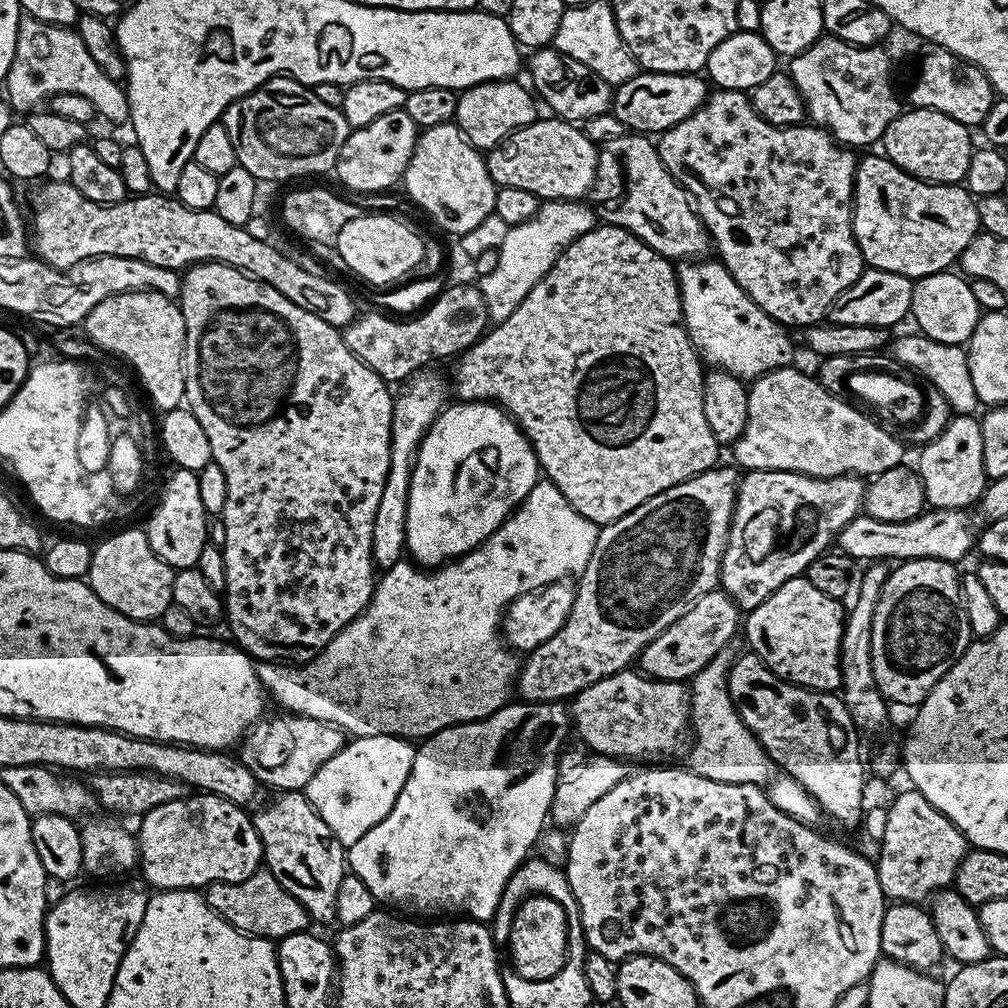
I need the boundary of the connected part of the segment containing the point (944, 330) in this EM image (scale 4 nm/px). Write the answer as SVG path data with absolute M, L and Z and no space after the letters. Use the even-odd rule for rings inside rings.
M955 271L921 276L912 285L911 319L916 319L916 324L920 327L917 329L923 335L934 338L938 342L967 345L981 315L982 309L978 306L978 302L974 302L971 283Z

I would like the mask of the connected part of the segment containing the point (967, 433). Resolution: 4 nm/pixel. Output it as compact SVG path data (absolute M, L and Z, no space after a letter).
M953 415L935 440L919 449L918 471L924 487L925 501L933 509L958 508L968 510L983 496L986 487L982 462L982 430L975 415Z

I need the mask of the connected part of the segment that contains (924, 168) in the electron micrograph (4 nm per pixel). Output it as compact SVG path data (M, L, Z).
M909 107L886 126L882 152L901 170L920 180L929 180L931 184L960 184L974 151L968 132L971 132L969 125L954 122L954 118L938 110Z

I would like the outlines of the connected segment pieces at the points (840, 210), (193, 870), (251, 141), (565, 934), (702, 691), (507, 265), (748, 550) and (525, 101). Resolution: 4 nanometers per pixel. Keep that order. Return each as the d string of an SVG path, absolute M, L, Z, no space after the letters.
M722 88L709 91L707 100L701 108L694 110L694 114L690 114L690 118L678 122L670 130L659 133L655 146L666 170L670 170L670 174L688 192L693 208L700 215L700 220L708 231L708 239L714 252L716 248L715 255L719 263L723 264L726 271L732 275L734 282L742 286L744 293L778 323L791 326L793 329L796 327L796 330L803 330L809 324L821 323L832 308L832 303L865 272L864 256L856 244L852 225L852 195L856 185L858 156L853 149L837 144L827 130L808 122L779 128L766 122L758 114L758 110L754 110L748 92Z
M195 793L154 806L138 824L138 872L152 890L200 890L218 881L242 882L263 863L261 839L249 811L220 796Z
M285 75L273 76L259 88L247 92L242 99L229 104L222 122L226 126L226 134L230 134L230 142L234 142L237 165L250 170L258 182L292 180L295 176L316 176L319 172L331 173L350 131L340 109L326 106L326 102L319 100L318 94L309 85L300 84Z
M526 890L526 894L518 894L518 902L510 912L508 926L498 932L492 932L492 938L500 938L499 947L502 949L503 959L500 966L508 968L508 974L514 978L524 978L524 980L542 980L542 978L552 978L556 972L566 968L564 964L570 958L570 918L568 910L562 900L556 896L544 892L544 890Z
M727 651L717 654L690 681L690 747L687 767L702 778L731 784L767 785L774 776L774 761L759 738L744 725L728 693L730 656Z
M545 200L535 214L526 218L526 222L518 222L518 226L508 229L506 239L497 249L498 266L490 274L479 277L478 287L488 307L488 319L499 322L510 318L514 310L538 286L538 282L558 262L558 258L582 234L596 227L598 216L587 208L587 203L578 200Z
M748 470L739 477L736 486L736 505L728 531L728 541L720 563L719 587L741 610L757 608L778 586L796 576L804 576L810 562L829 551L828 543L835 541L841 530L854 517L861 515L866 484L858 476L807 476L778 470Z
M512 78L491 80L490 82L482 82L481 84L470 86L459 93L458 110L456 111L454 123L460 128L461 134L472 143L473 148L477 150L490 149L498 142L502 142L502 138L506 138L514 130L518 130L527 124L532 124L538 118L538 112L536 112L536 104L538 108L537 97L527 87L524 89L522 85L515 84L516 82Z

